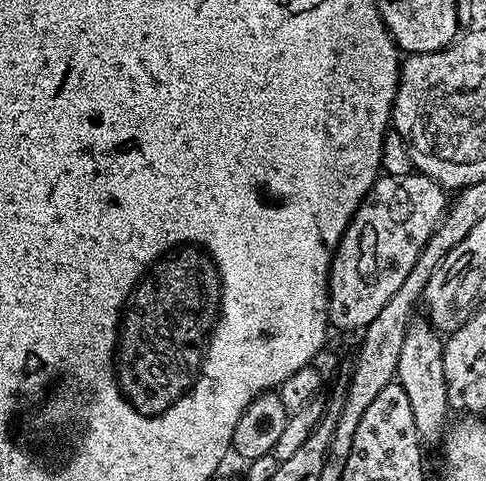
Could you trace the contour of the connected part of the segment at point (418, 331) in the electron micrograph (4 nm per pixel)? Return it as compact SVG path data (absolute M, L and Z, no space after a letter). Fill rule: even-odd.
M427 318L412 319L404 331L404 340L400 343L400 356L396 359L395 378L406 389L406 397L410 397L410 410L414 413L414 425L418 425L421 440L439 440L449 422L450 408L446 377L442 369L444 356L444 339Z

